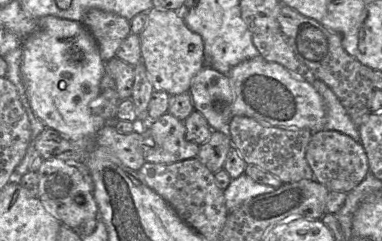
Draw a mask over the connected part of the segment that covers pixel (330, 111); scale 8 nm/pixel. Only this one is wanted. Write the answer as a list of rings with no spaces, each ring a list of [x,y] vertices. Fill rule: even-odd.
[[[318,79],[313,81],[311,85],[318,91],[324,101],[326,115],[322,129],[341,132],[360,142],[358,127],[353,123],[334,92]]]

